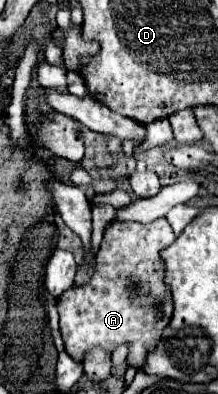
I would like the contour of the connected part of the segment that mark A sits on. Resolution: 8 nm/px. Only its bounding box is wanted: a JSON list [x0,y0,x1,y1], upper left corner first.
[57,219,175,367]

